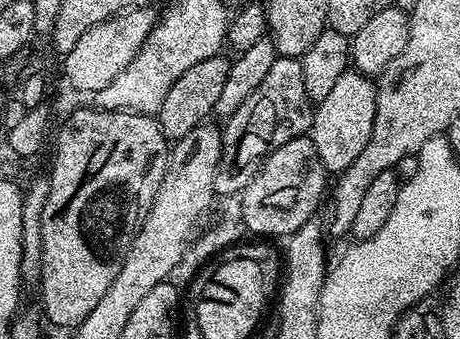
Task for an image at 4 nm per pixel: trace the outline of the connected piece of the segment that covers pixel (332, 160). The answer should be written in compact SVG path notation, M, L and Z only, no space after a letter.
M348 69L340 73L332 93L313 108L308 134L327 172L341 173L348 169L348 165L360 157L364 145L368 145L368 137L372 137L372 125L376 121L377 96L378 88L371 76L357 69Z

